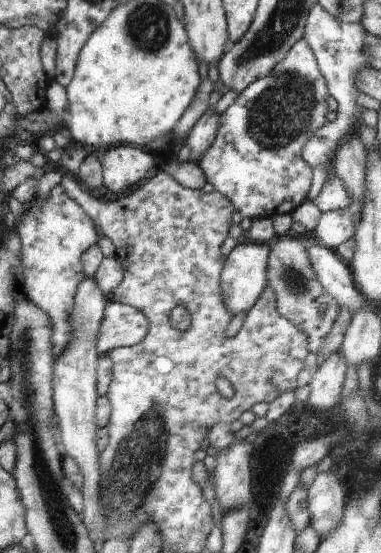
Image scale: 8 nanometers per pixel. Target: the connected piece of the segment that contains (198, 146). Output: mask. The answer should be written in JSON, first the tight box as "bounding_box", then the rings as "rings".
{"bounding_box":[187,104,219,161],"rings":[[[215,104],[208,106],[205,114],[197,120],[195,126],[190,130],[187,144],[191,148],[191,159],[197,161],[199,157],[203,156],[211,144],[215,140],[217,129],[219,126],[219,113],[216,113]]]}

